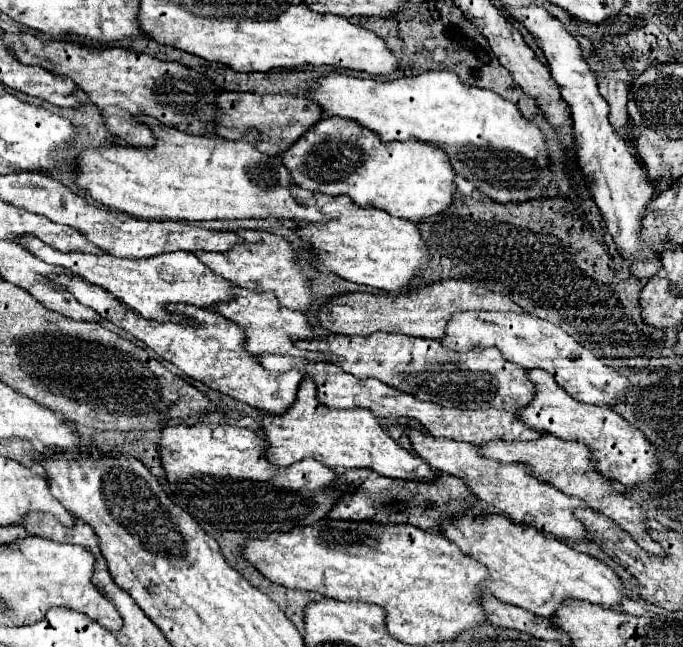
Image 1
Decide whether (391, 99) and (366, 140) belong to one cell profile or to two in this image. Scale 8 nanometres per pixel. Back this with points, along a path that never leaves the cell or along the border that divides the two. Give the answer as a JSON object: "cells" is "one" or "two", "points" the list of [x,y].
{"cells":"two","points":[[335,116],[352,119],[353,121],[357,120],[363,127],[375,130],[375,133],[378,133],[380,138],[386,142],[413,141]]}

